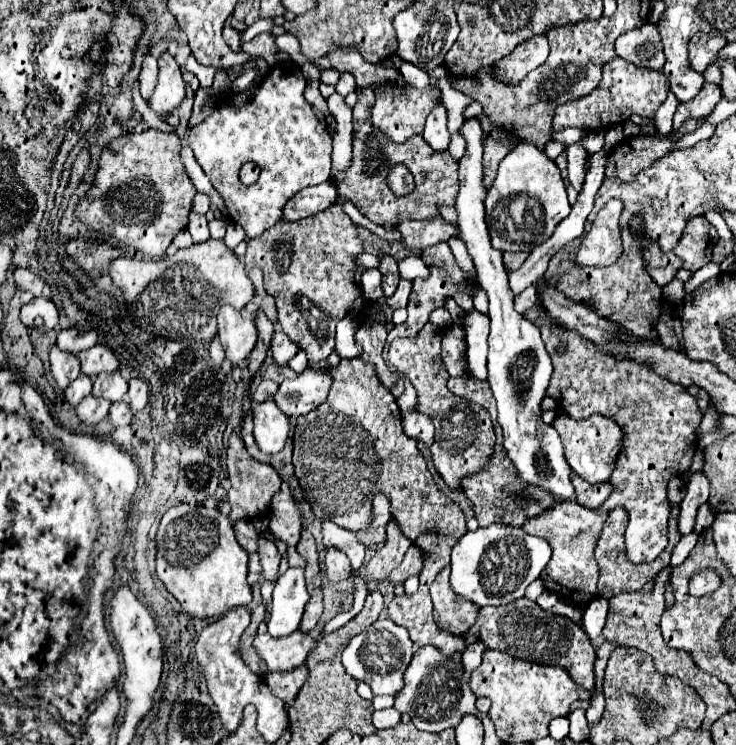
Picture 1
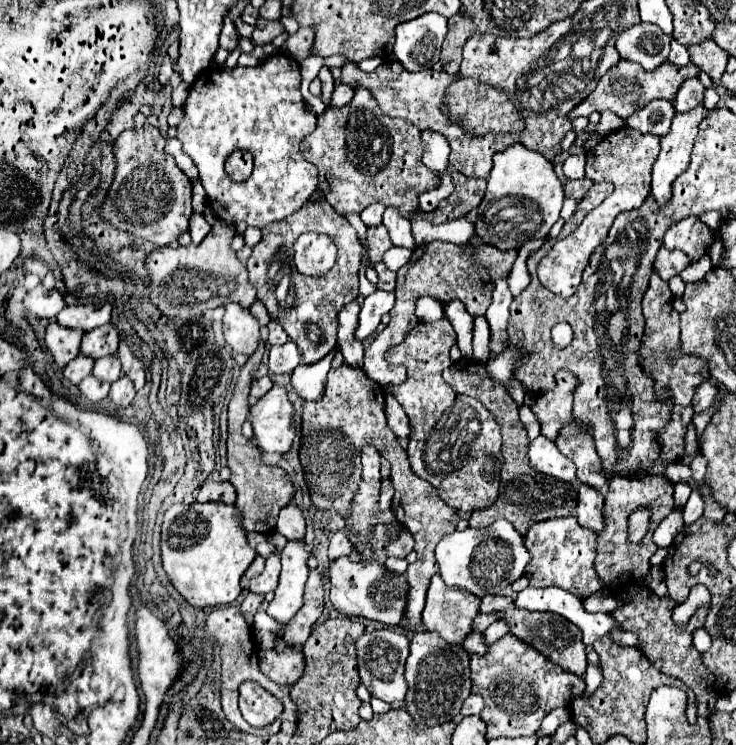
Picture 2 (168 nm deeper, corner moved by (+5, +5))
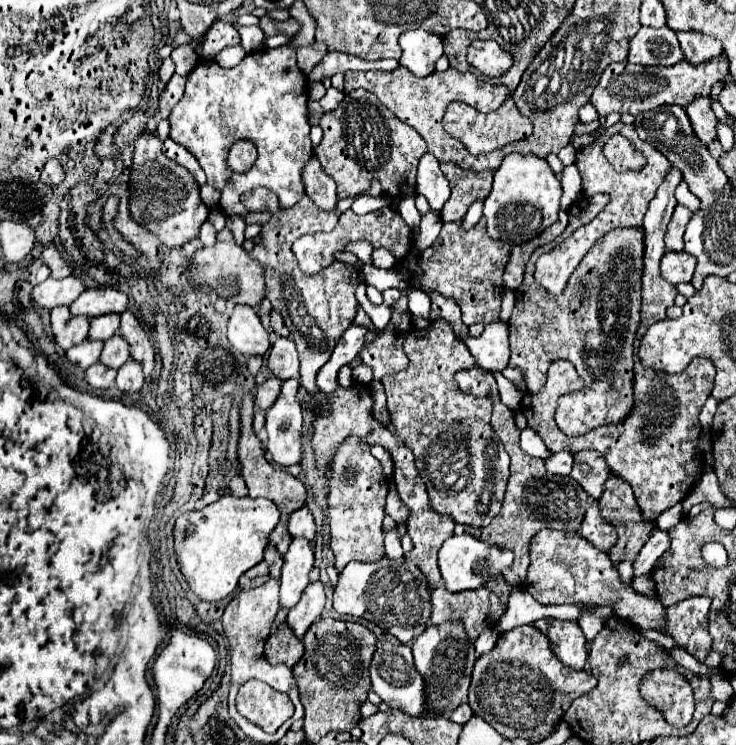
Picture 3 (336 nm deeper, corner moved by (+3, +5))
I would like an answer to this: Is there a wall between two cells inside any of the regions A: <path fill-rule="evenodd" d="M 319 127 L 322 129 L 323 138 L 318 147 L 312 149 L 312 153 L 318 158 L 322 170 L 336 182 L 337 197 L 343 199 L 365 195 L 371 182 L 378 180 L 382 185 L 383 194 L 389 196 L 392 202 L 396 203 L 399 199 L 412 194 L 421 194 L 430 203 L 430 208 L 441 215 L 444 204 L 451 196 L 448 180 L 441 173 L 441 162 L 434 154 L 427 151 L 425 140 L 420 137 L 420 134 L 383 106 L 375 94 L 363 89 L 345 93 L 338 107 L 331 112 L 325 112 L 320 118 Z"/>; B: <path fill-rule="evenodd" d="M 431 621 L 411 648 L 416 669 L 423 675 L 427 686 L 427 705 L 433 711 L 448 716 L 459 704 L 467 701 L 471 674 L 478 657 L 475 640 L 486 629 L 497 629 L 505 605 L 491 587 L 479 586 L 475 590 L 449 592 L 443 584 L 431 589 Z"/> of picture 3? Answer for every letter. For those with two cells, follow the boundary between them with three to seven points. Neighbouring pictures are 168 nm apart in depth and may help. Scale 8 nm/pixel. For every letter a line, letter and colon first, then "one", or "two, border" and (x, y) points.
A: two, border (427, 151), (419, 158), (416, 167), (416, 192)
B: two, border (430, 624), (459, 619), (464, 625), (467, 637), (472, 642)

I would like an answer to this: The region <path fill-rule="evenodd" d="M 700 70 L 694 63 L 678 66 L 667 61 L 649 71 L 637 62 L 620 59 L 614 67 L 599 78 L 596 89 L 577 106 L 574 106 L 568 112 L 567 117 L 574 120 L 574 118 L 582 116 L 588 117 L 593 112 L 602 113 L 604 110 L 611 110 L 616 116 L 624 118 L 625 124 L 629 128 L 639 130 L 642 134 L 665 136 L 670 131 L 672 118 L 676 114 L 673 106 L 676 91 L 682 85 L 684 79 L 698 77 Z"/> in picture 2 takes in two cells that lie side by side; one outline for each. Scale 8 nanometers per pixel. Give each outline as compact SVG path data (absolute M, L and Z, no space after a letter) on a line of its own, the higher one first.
M620 59L618 63L606 71L601 78L599 78L598 85L586 99L574 106L567 117L571 120L578 117L590 116L593 112L602 113L604 110L611 110L620 118L628 118L628 116L637 112L638 109L643 108L649 104L651 100L663 99L673 101L676 91L684 82L684 79L690 77L698 77L701 69L697 68L694 63L686 66L678 66L671 64L671 62L664 62L654 70L649 71L642 67L637 62Z
M654 99L625 118L625 124L629 128L639 130L642 134L655 134L655 136L662 137L670 131L672 118L675 114L673 101Z

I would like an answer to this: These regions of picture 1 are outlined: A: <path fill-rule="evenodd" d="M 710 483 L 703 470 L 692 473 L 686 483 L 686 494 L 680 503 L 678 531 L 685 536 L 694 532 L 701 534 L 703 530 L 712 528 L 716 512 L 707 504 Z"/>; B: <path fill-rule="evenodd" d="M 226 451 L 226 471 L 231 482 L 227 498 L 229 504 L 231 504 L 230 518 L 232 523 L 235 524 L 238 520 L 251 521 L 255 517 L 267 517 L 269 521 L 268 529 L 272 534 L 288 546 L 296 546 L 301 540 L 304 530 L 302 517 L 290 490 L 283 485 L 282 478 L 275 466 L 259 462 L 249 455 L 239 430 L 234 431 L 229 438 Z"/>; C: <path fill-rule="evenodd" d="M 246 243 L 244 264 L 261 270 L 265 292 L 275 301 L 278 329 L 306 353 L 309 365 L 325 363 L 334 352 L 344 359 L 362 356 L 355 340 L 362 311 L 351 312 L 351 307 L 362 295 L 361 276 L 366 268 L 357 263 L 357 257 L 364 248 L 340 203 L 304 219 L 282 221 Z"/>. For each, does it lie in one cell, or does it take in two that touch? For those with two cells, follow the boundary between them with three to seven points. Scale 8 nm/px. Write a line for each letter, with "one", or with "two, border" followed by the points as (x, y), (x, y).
A: two, border (706, 503), (704, 502), (697, 509), (693, 525), (694, 531)
B: two, border (284, 486), (270, 500), (268, 517)
C: two, border (350, 313), (346, 314), (335, 325), (334, 351)

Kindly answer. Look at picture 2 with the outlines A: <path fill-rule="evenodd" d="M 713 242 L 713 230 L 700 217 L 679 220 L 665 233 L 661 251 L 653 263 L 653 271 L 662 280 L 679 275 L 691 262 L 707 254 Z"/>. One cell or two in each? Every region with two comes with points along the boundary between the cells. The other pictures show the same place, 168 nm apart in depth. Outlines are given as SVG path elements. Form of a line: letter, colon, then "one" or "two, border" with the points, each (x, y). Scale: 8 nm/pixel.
A: two, border (662, 246), (668, 249), (680, 249), (691, 261)

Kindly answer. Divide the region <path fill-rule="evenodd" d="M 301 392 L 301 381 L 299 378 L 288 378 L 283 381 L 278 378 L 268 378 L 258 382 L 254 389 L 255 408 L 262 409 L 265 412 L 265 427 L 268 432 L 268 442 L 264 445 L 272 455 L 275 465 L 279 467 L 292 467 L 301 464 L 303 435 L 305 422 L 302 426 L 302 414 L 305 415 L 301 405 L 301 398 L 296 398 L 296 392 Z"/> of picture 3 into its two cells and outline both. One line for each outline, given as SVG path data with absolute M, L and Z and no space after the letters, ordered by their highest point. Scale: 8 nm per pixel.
M275 377L258 382L257 387L254 389L255 408L267 411L272 405L275 405L276 400L279 398L282 383L283 380Z
M288 378L283 381L279 398L275 405L272 405L269 410L265 412L266 423L265 427L268 432L268 442L264 445L272 455L275 465L279 467L292 467L301 464L303 435L305 430L305 422L302 426L302 414L305 415L304 409L301 405L301 398L296 398L296 392L301 392L301 381L299 378Z

